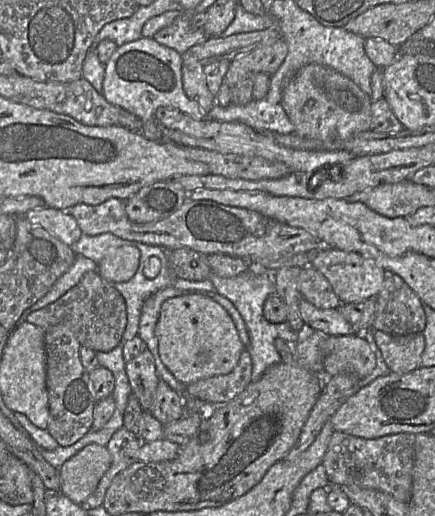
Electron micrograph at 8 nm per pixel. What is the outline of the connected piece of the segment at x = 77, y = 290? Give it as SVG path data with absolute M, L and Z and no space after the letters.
M97 271L86 272L81 280L55 302L32 311L27 309L18 324L28 322L44 332L61 323L69 322L81 346L96 352L109 352L121 344L127 325L127 310L123 296Z

